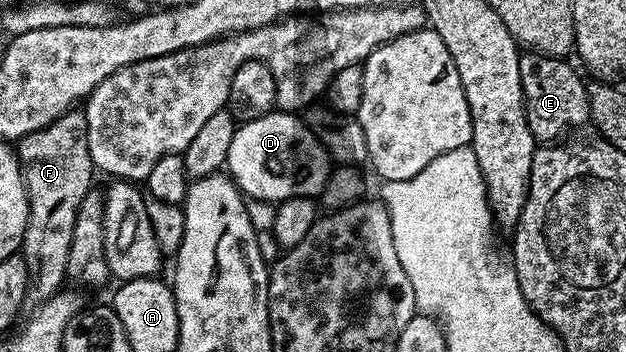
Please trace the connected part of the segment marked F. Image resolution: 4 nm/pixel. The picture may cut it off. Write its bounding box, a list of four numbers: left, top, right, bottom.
[16,110,95,306]

